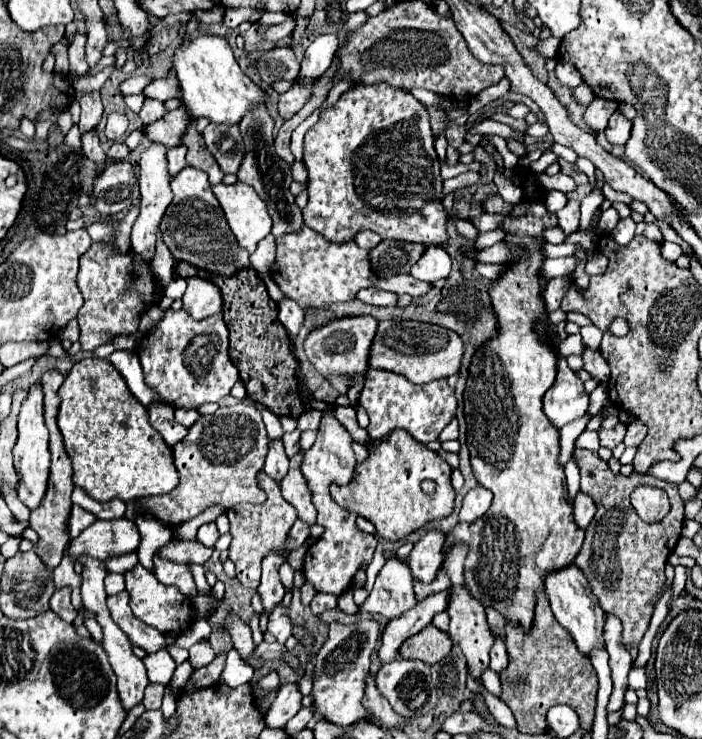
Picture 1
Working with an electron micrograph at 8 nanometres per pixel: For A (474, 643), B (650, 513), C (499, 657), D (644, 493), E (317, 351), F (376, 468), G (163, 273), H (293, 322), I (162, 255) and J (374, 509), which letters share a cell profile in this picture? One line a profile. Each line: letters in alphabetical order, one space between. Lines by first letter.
A
B D
C
E
F J
G I
H

